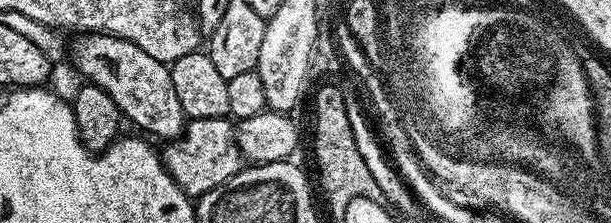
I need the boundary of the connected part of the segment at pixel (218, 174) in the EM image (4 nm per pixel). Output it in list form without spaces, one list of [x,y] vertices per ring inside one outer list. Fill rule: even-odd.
[[[229,118],[192,119],[177,139],[171,139],[161,148],[162,163],[168,174],[180,185],[180,189],[191,197],[197,197],[224,185],[244,166],[244,156],[238,147],[236,127]]]

